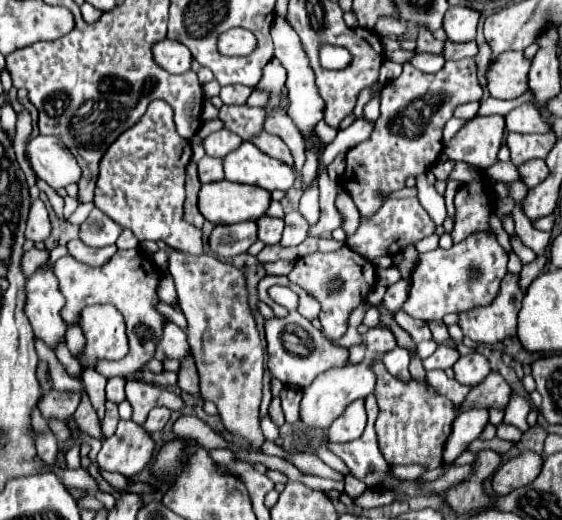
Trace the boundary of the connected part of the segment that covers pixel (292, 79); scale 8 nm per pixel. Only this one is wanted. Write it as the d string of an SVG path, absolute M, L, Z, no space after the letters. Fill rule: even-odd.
M276 17L274 25L272 25L272 41L274 41L274 57L280 59L280 63L288 69L288 79L286 79L286 91L288 91L288 97L290 97L288 115L292 117L294 125L298 127L298 131L304 137L304 143L306 143L306 163L304 163L304 169L302 169L302 189L305 191L310 185L308 183L314 179L316 169L318 169L318 147L314 143L314 129L316 129L316 123L322 121L322 117L324 117L322 115L324 101L318 95L318 89L314 85L314 73L308 65L308 57L302 49L302 43L300 43L298 35L294 33L294 29L288 25L286 19Z

